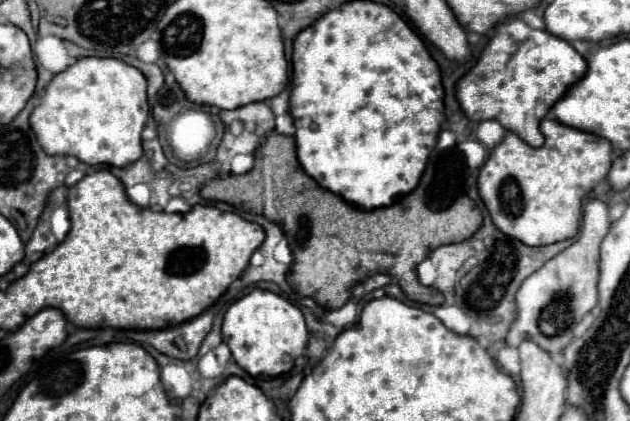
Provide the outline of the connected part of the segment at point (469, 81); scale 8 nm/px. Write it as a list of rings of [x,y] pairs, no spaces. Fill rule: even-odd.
[[[510,18],[494,28],[494,36],[484,46],[478,62],[456,82],[456,100],[460,102],[464,114],[470,120],[498,120],[506,130],[518,134],[524,142],[538,148],[544,144],[544,136],[540,132],[540,120],[546,112],[558,102],[570,84],[578,82],[586,72],[586,60],[562,38],[552,36],[546,30],[530,28],[520,18]]]

